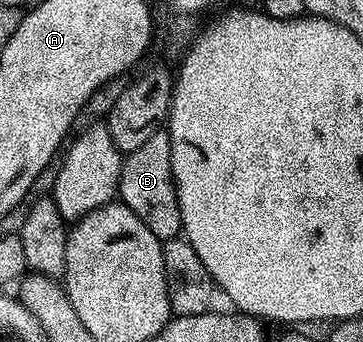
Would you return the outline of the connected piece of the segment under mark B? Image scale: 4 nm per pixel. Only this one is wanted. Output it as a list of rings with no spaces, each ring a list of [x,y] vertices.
[[[162,128],[157,134],[150,136],[150,140],[146,140],[146,144],[142,144],[142,148],[134,148],[134,152],[123,155],[120,163],[118,198],[119,201],[130,208],[130,212],[134,212],[134,216],[138,216],[138,220],[142,220],[142,224],[146,224],[146,228],[150,228],[150,232],[154,232],[156,238],[167,240],[181,237],[180,209],[178,208],[178,196],[176,195],[176,182],[172,179],[167,129]]]

